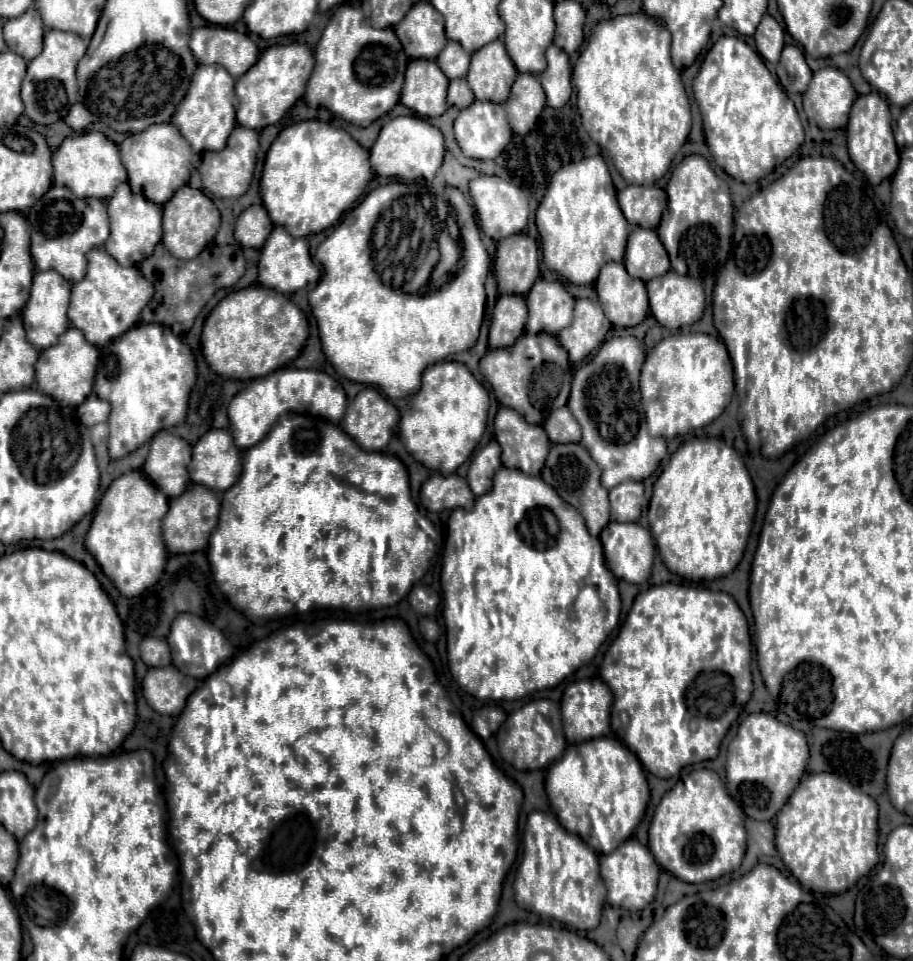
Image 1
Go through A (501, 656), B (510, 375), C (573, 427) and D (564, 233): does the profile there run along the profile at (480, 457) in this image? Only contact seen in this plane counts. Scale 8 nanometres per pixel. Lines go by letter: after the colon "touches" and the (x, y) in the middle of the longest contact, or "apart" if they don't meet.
A: touches (491, 484)
B: apart
C: apart
D: apart

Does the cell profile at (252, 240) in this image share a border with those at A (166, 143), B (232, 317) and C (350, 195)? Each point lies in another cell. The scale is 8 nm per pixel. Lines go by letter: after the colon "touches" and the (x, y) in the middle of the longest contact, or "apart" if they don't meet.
A: apart
B: apart
C: touches (267, 213)

